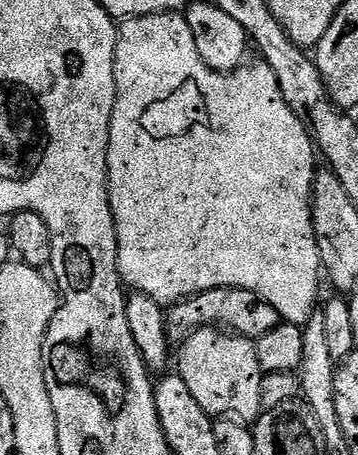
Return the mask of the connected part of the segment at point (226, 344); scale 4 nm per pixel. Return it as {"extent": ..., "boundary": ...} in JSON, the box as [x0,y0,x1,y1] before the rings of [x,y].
{"extent":[176,327,264,420],"boundary":[[[201,327],[186,336],[179,347],[182,348],[176,351],[176,373],[184,385],[188,385],[200,409],[204,409],[211,417],[257,420],[264,410],[260,401],[260,381],[264,373],[260,369],[255,340],[243,339],[241,335],[227,333],[222,329]]]}

